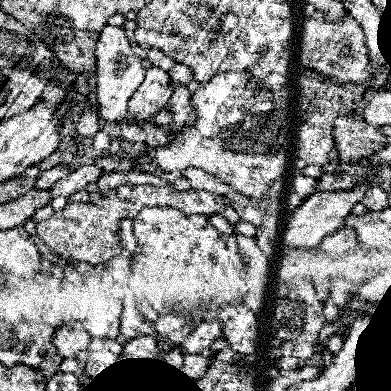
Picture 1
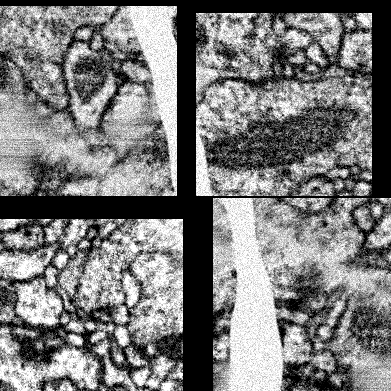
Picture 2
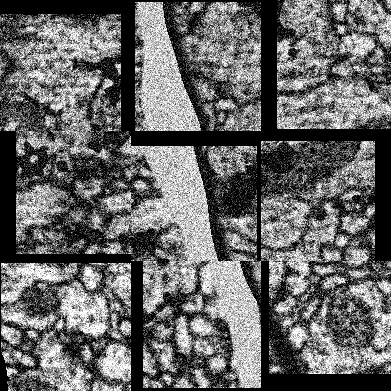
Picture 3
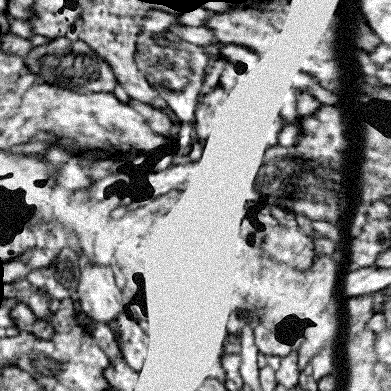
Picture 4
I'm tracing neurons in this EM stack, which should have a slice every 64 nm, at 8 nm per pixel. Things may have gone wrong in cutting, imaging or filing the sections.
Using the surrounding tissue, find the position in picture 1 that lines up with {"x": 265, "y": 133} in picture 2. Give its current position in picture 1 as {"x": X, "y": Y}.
{"x": 262, "y": 122}

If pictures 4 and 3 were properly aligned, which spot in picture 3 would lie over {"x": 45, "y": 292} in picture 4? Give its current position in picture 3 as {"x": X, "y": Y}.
{"x": 22, "y": 322}

